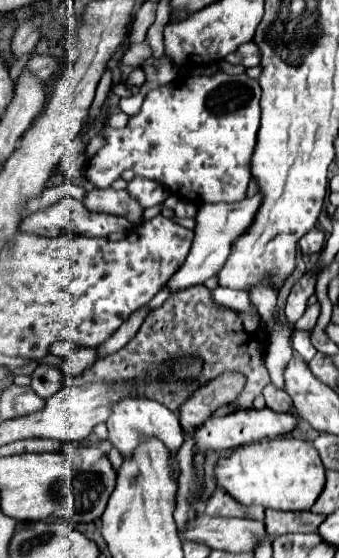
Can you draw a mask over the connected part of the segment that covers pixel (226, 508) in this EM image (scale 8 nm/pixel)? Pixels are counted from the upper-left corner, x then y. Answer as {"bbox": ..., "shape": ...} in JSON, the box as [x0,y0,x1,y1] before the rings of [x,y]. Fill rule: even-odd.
{"bbox":[205,487,265,521],"shape":[[[217,487],[213,497],[207,501],[205,513],[211,517],[245,517],[245,519],[257,519],[257,521],[265,519],[265,509],[241,505],[235,499],[231,499],[227,493],[223,493],[221,487]]]}

